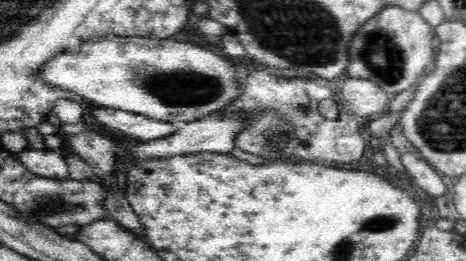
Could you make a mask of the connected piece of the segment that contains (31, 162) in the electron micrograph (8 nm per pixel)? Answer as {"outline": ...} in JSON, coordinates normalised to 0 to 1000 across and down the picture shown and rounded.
{"outline":[[[60,563],[34,598],[56,648],[77,663],[77,670],[107,678],[107,686],[146,678],[146,628],[124,575],[114,579],[103,567],[77,575]]]}

